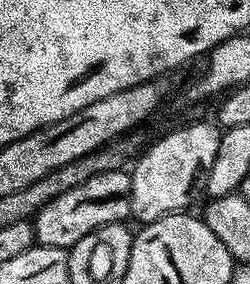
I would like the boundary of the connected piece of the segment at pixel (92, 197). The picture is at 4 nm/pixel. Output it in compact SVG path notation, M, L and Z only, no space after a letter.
M127 169L107 170L98 176L90 176L90 180L82 180L78 188L70 188L70 192L62 192L62 196L54 196L31 219L32 227L36 233L39 245L50 248L62 248L68 250L82 236L90 236L98 228L106 224L124 222L132 213L130 204L130 188L132 187L132 175Z

